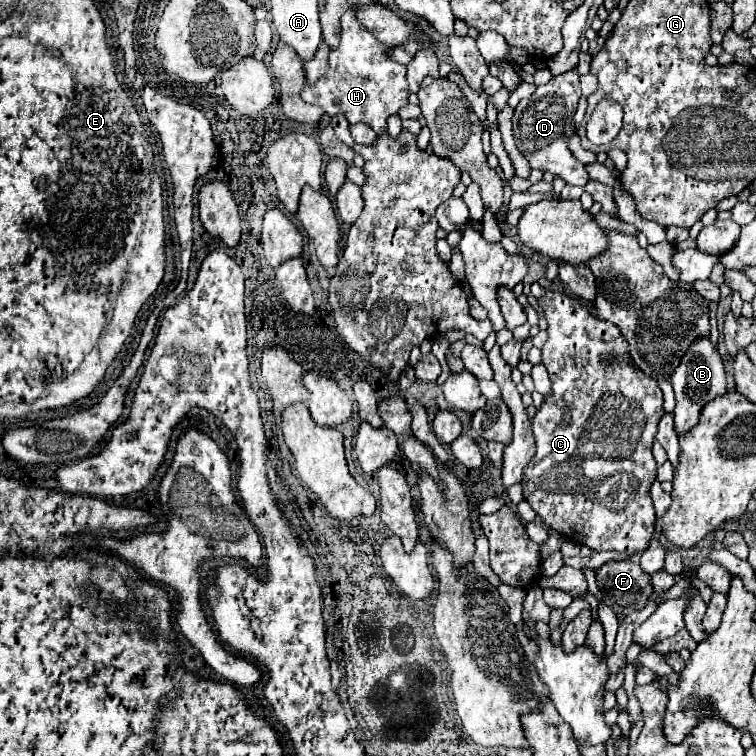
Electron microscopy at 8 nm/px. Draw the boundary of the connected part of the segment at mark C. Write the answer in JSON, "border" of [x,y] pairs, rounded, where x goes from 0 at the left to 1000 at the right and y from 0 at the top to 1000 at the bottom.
{"border":[[[724,385],[713,396],[713,406],[726,427],[726,446],[716,470],[729,501],[729,517],[702,557],[710,597],[692,623],[692,657],[721,694],[763,721],[776,721],[784,729],[851,731],[866,705],[858,644],[866,636],[869,612],[861,602],[861,589],[869,575],[869,560],[880,546],[877,520],[866,501],[858,501],[835,480],[829,454],[811,427],[790,422],[761,393],[739,385]]]}

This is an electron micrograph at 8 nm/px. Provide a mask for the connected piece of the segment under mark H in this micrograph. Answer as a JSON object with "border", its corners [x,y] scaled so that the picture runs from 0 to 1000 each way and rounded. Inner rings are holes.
{"border":[[[464,9],[451,25],[451,57],[435,73],[435,94],[417,110],[401,115],[401,134],[422,139],[433,152],[448,147],[464,165],[485,163],[499,179],[512,173],[512,157],[541,136],[541,112],[536,86],[520,81],[512,67],[517,62],[501,57],[485,36],[472,25],[472,12]]]}

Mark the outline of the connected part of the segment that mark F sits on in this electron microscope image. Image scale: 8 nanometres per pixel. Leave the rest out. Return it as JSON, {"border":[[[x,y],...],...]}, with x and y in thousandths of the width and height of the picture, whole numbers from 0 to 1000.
{"border":[[[837,739],[798,747],[790,755],[790,774],[798,784],[798,795],[824,816],[848,808],[864,784],[861,763]]]}

